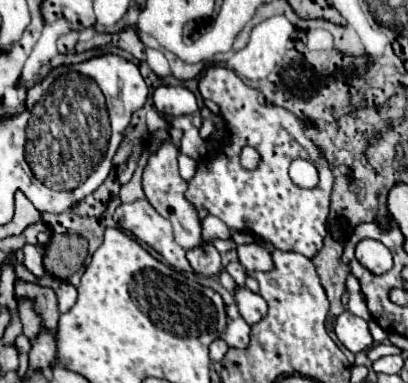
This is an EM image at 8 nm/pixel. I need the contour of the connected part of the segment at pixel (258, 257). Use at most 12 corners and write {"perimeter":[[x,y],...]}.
{"perimeter":[[257,243],[239,245],[247,271],[271,271],[271,253]]}

